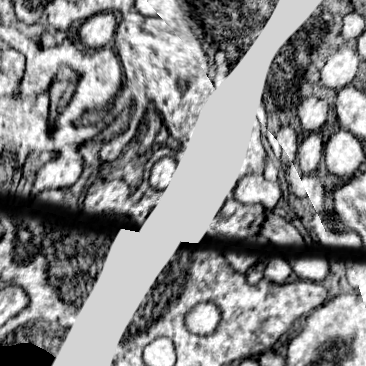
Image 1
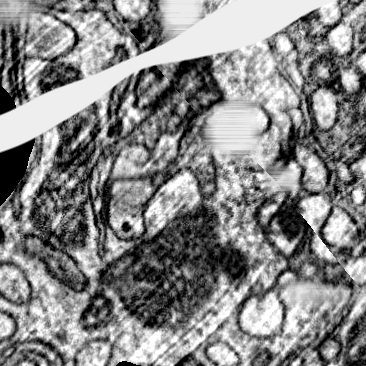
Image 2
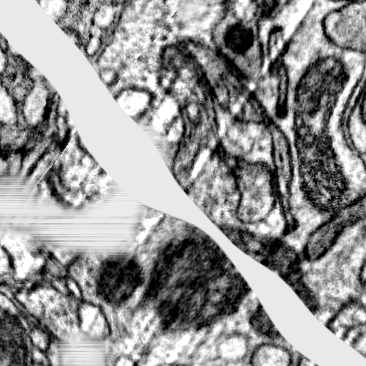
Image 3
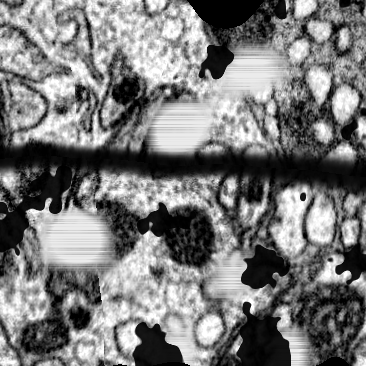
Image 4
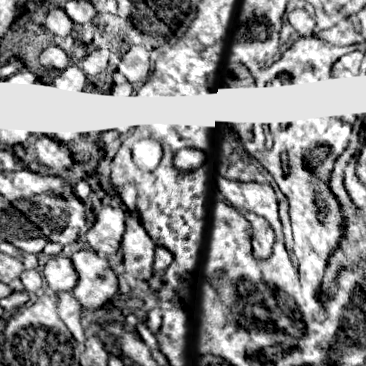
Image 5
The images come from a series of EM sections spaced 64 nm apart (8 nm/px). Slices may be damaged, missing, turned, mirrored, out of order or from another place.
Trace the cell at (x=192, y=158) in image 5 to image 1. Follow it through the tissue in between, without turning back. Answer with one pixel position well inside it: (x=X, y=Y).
(x=251, y=190)

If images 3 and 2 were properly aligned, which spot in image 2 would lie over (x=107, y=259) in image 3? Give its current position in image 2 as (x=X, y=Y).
(x=242, y=243)

